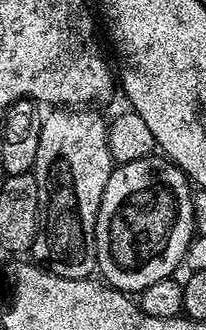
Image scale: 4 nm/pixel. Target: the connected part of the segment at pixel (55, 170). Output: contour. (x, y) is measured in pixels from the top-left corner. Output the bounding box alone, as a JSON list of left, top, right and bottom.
[31,106,115,280]

